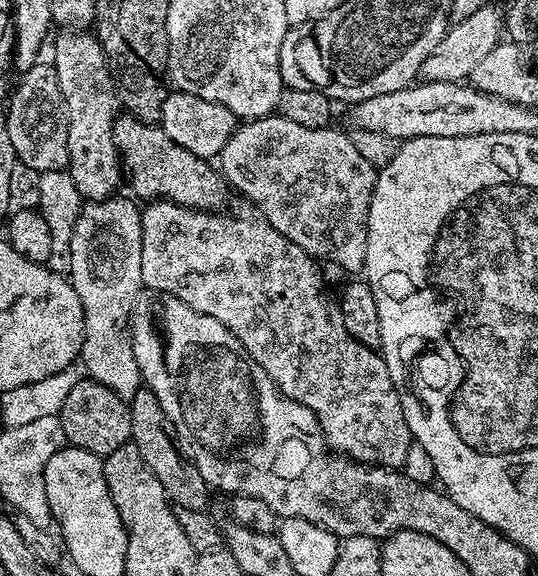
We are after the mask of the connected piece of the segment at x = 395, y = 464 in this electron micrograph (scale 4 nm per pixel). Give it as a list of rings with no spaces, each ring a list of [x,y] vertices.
[[[155,199],[147,203],[141,209],[142,216],[142,245],[140,246],[140,274],[142,275],[143,285],[147,289],[172,294],[172,298],[180,298],[192,310],[200,314],[208,314],[208,318],[216,318],[225,328],[242,343],[248,350],[248,354],[253,358],[262,369],[272,378],[272,382],[277,386],[279,392],[283,392],[290,400],[300,402],[316,414],[316,418],[322,427],[322,433],[326,435],[326,443],[330,445],[335,453],[349,456],[350,459],[358,461],[359,464],[367,466],[377,466],[379,468],[401,469],[406,463],[406,455],[412,443],[412,437],[408,430],[408,422],[404,422],[404,410],[398,397],[396,386],[392,378],[387,375],[385,358],[375,349],[362,345],[349,336],[345,329],[342,315],[336,307],[335,301],[330,301],[330,296],[326,293],[326,284],[322,281],[322,272],[319,261],[309,256],[303,248],[296,246],[280,230],[276,230],[269,224],[265,216],[257,211],[242,212],[239,216],[222,216],[213,211],[198,211],[194,208],[186,208],[184,205],[174,204],[171,200]]]

